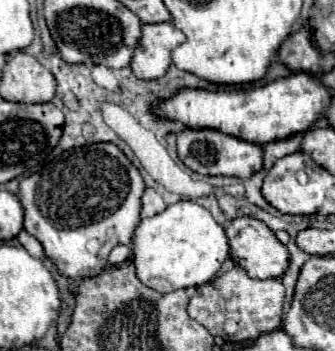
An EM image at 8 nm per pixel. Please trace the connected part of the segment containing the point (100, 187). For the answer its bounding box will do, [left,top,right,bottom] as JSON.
[20,142,146,278]

